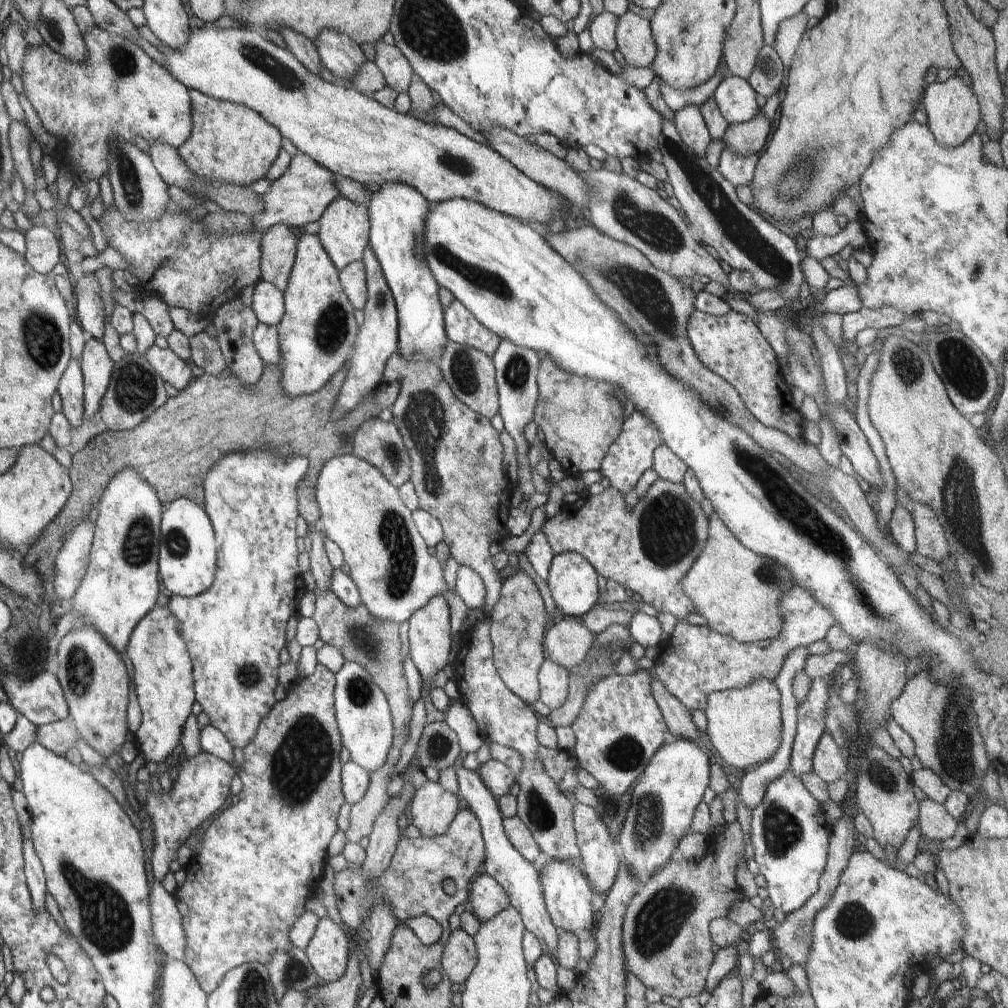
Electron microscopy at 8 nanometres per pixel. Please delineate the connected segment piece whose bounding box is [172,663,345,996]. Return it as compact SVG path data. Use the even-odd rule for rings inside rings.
M318 663L315 673L311 677L300 678L296 686L288 692L286 699L276 701L276 704L270 709L270 712L260 721L254 740L243 748L244 764L238 766L236 771L243 788L239 794L239 800L236 805L231 805L213 820L208 827L203 840L201 840L200 852L194 855L191 863L185 867L186 878L182 886L174 890L175 898L182 924L186 935L185 957L183 961L186 966L196 976L198 984L205 991L207 996L213 993L218 985L223 981L226 973L232 969L243 965L244 963L260 963L268 965L276 953L289 953L293 944L289 939L290 929L296 924L296 921L306 911L306 900L314 895L314 891L322 880L323 868L327 858L327 848L332 840L332 836L338 832L337 818L341 806L345 803L345 796L342 792L340 750L342 750L342 741L340 731L335 719L335 674L330 672L322 663Z

